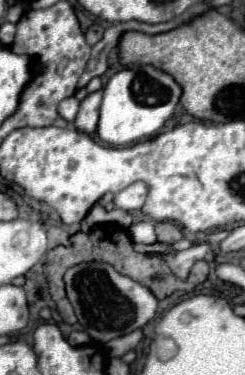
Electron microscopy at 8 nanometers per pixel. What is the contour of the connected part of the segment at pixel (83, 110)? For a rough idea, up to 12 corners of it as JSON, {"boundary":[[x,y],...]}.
{"boundary":[[101,91],[85,97],[75,127],[83,133],[97,131]]}

